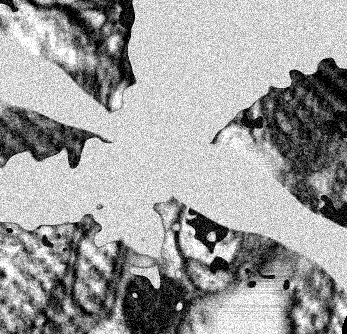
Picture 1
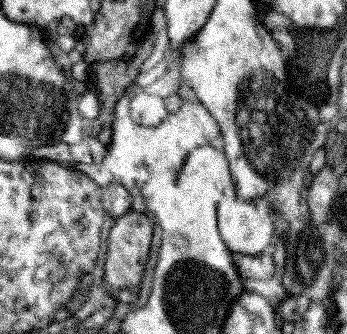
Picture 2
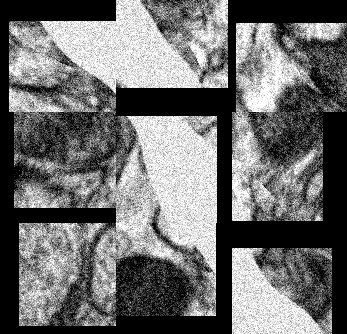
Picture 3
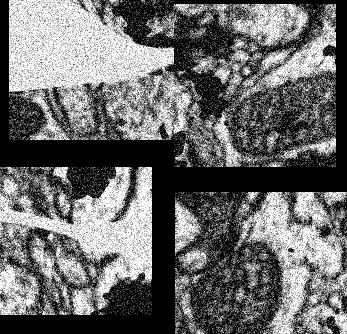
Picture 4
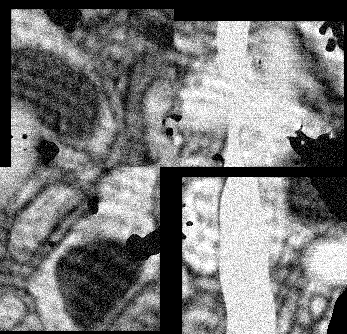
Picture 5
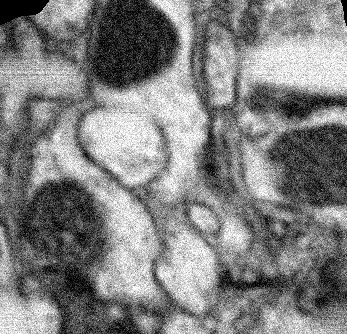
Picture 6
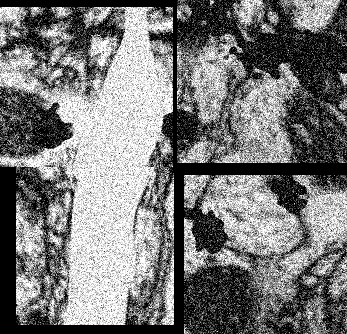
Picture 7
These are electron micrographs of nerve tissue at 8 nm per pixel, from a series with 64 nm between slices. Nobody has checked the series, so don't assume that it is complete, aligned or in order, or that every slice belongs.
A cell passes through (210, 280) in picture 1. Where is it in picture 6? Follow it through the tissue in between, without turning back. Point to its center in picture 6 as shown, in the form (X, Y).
(43, 110)

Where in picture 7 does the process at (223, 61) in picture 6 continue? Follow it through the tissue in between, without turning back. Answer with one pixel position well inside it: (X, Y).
(146, 242)

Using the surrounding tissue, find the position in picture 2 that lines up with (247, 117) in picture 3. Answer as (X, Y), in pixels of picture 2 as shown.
(237, 145)

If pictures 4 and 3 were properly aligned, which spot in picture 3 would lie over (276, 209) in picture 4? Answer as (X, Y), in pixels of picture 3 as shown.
(269, 60)

